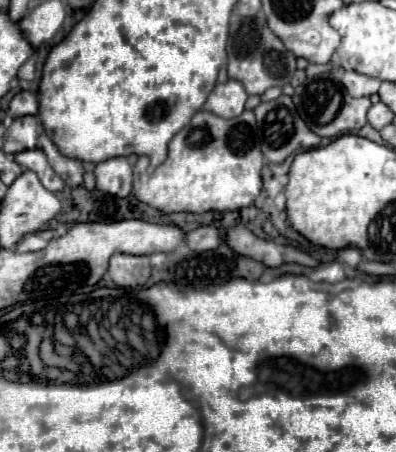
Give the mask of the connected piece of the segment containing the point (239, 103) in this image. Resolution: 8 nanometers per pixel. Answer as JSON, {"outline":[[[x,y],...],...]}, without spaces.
{"outline":[[[229,80],[225,84],[217,84],[215,90],[209,94],[203,110],[213,112],[221,118],[235,118],[243,112],[247,100],[247,92],[241,82]]]}

